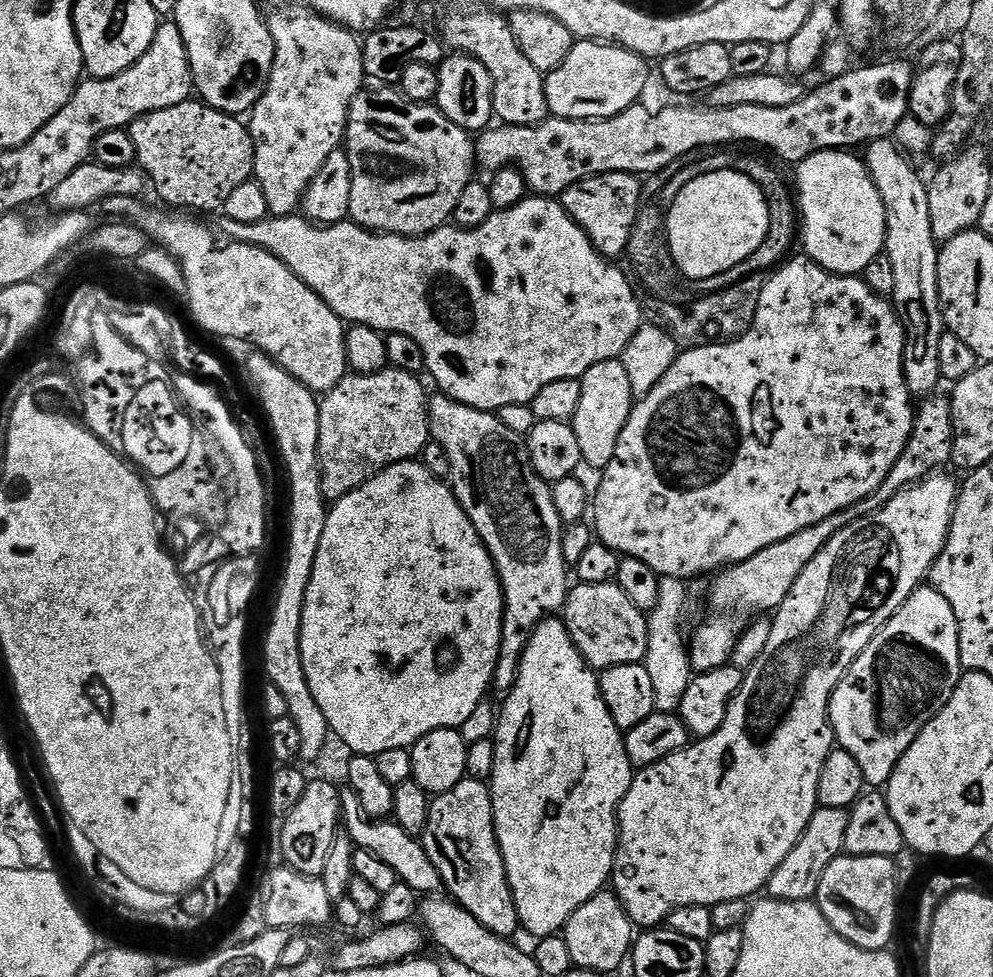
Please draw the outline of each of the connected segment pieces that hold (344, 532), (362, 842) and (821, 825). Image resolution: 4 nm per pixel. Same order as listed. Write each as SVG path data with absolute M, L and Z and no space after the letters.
M403 460L401 464L390 466L382 470L374 478L370 478L362 486L358 486L350 494L346 494L340 500L331 505L328 517L326 518L326 530L322 534L322 542L318 542L318 558L314 558L314 574L310 574L310 586L306 586L306 602L302 610L302 630L300 631L300 649L302 650L302 666L306 670L306 682L310 682L310 694L314 694L314 702L322 709L322 714L326 714L328 731L333 737L336 736L349 748L349 753L357 756L370 756L375 758L382 754L382 750L398 750L399 748L411 749L413 744L430 734L434 730L443 728L460 729L462 722L470 718L474 706L485 703L484 696L494 684L496 675L496 663L500 653L500 643L502 642L502 622L504 621L504 589L500 587L500 576L496 573L496 564L492 561L492 555L488 553L488 548L480 541L480 536L474 530L470 518L462 510L458 498L453 494L451 487L445 481L439 480L430 470L424 468L423 463L416 460Z
M345 787L340 793L340 803L342 805L342 828L347 832L353 845L362 850L370 850L374 858L386 862L390 870L394 870L399 883L410 886L418 894L436 894L444 888L442 878L438 874L438 866L430 862L430 854L426 854L423 839L406 834L402 826L398 826L391 818L383 820L372 820L362 810L354 790Z
M817 807L815 814L810 818L808 829L802 834L794 850L786 854L782 866L778 866L778 870L774 870L774 874L768 880L766 892L771 899L802 902L815 897L826 866L830 866L830 862L834 862L844 852L848 813L847 808Z

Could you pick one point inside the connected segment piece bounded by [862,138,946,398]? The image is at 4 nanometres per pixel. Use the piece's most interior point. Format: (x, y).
(909, 242)

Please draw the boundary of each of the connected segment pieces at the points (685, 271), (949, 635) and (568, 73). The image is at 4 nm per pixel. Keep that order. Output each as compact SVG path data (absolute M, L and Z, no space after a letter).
M735 170L693 175L666 208L666 241L676 271L685 281L703 282L746 262L767 238L770 230L770 206L762 190L746 174Z
M931 586L916 588L914 594L910 594L910 598L907 602L888 619L886 626L881 628L880 633L872 639L870 646L866 646L866 650L862 650L862 654L852 663L850 670L842 678L842 682L838 682L838 686L830 698L828 716L832 720L835 743L839 745L839 747L846 749L854 758L854 762L858 762L858 766L862 766L865 785L871 786L876 790L883 789L885 785L887 785L889 778L894 774L894 770L902 758L902 754L906 754L906 750L910 750L914 738L918 738L920 731L939 714L942 710L942 706L946 706L946 702L950 702L950 698L958 686L961 675L960 631L958 630L958 618L954 618L954 610L950 610L950 602L946 602L946 598L942 598L942 594L938 594L936 588Z
M595 40L573 43L562 66L547 73L546 100L552 116L567 120L605 120L622 114L641 99L648 84L649 61L615 44Z

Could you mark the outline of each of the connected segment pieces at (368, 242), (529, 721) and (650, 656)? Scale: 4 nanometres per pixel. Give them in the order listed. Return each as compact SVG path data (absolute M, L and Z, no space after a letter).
M529 195L522 202L518 202L513 208L502 208L493 211L486 222L477 228L458 228L445 226L435 228L426 236L390 236L379 232L369 232L367 228L361 228L358 224L345 222L342 224L329 224L317 226L309 222L303 215L272 216L262 222L234 222L224 220L224 232L229 241L248 243L250 246L265 248L270 254L279 258L286 264L312 290L326 306L332 308L334 314L349 325L368 324L374 330L382 333L397 332L406 334L422 346L424 366L427 375L436 379L436 384L441 393L449 396L451 400L462 402L471 408L477 408L483 412L499 413L502 406L514 406L515 404L531 404L534 397L550 382L562 382L563 380L579 380L590 370L590 366L598 366L598 362L621 359L630 346L630 338L638 334L642 326L642 300L636 297L637 289L630 279L629 273L619 268L619 263L613 262L609 257L600 255L599 250L590 242L586 230L570 218L570 214L564 209L559 199L547 196Z
M549 618L543 620L536 627L520 659L516 684L503 697L503 700L504 708L502 704L498 712L498 723L494 733L496 753L494 754L494 770L490 781L496 837L506 866L506 878L512 891L514 906L518 910L521 929L525 933L528 931L532 938L555 936L583 904L590 902L590 898L594 898L598 893L605 891L606 885L611 881L612 867L616 861L618 809L622 798L626 798L626 794L630 790L634 769L626 754L622 730L614 722L614 718L610 718L610 710L606 710L606 702L600 693L600 681L597 673L584 663L582 654L574 646L563 619Z
M662 576L658 586L658 602L647 613L648 641L646 654L642 661L645 670L650 673L654 686L657 712L679 713L682 694L686 694L686 686L690 686L693 678L690 644L684 640L684 615L688 612L688 588L685 581L678 578Z

